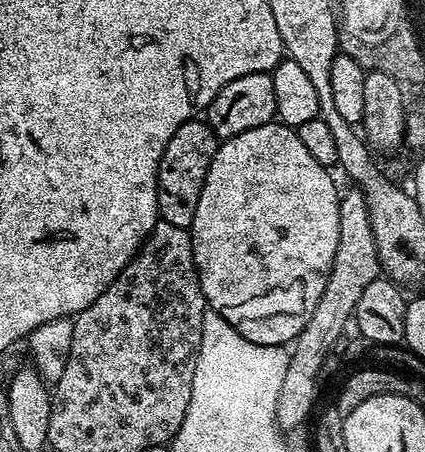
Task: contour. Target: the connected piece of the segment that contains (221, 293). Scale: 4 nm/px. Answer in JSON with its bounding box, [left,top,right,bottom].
[191,120,341,346]

